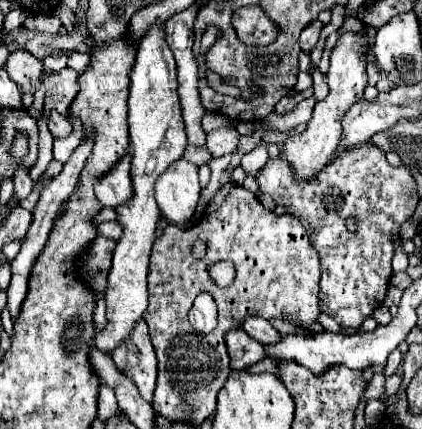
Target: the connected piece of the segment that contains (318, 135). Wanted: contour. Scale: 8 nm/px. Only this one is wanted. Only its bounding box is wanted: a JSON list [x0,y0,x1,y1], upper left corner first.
[282,23,372,179]

